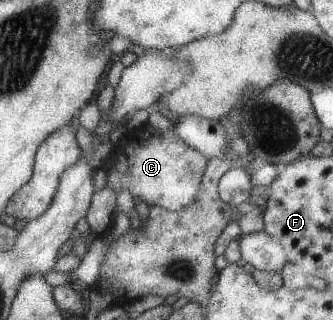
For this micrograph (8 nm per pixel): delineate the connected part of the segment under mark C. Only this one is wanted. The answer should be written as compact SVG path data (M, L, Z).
M149 122L140 128L126 128L123 140L116 144L108 162L106 186L116 194L123 189L149 206L181 211L192 204L203 184L209 159L202 151L190 147L172 128L158 130Z

